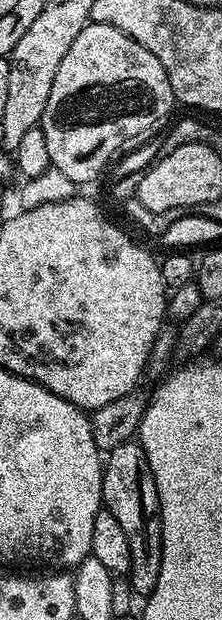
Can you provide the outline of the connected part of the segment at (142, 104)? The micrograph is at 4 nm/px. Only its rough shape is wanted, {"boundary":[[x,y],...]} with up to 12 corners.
{"boundary":[[90,21],[39,126],[73,183],[173,107],[155,53]]}

